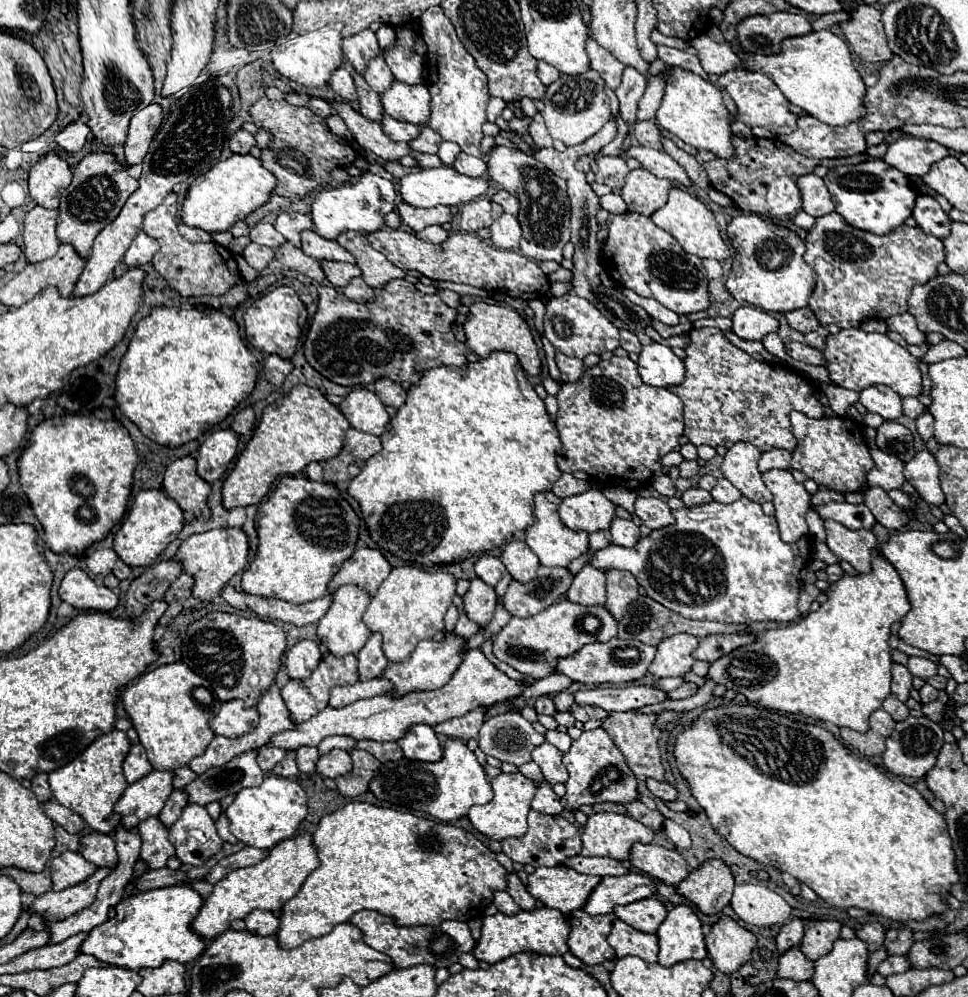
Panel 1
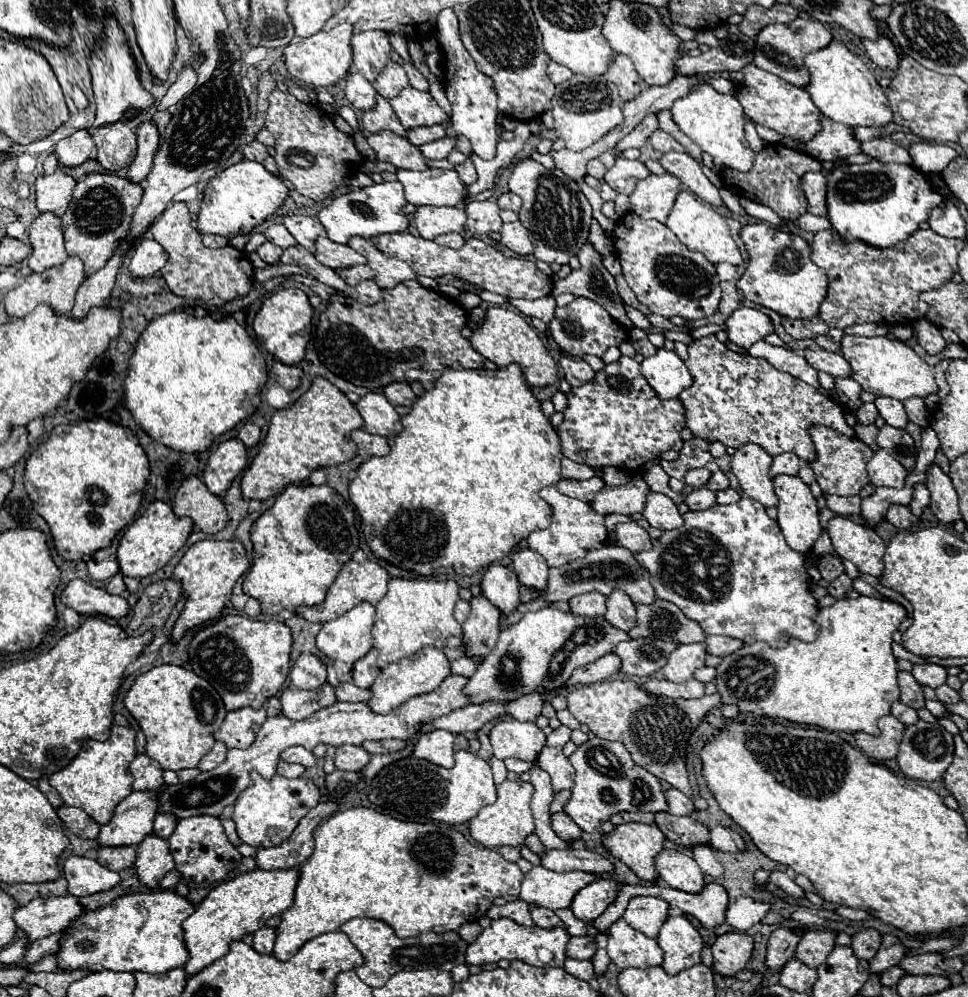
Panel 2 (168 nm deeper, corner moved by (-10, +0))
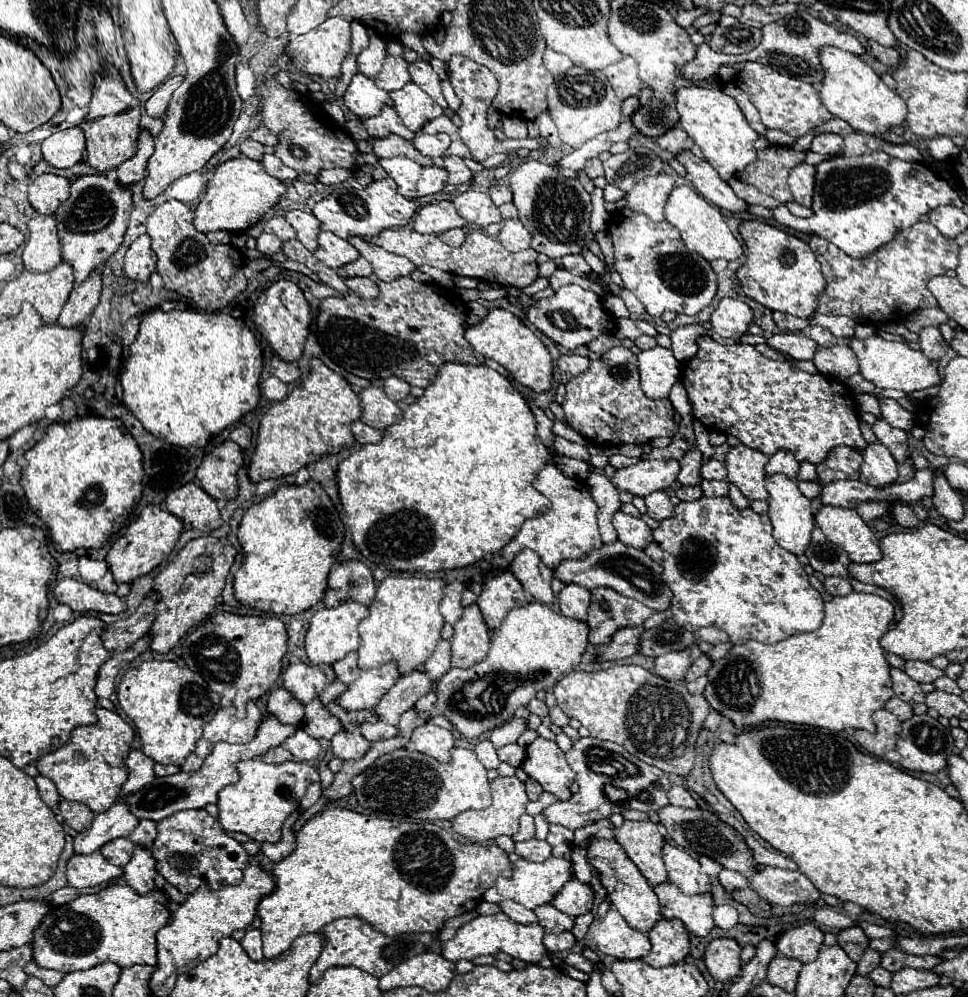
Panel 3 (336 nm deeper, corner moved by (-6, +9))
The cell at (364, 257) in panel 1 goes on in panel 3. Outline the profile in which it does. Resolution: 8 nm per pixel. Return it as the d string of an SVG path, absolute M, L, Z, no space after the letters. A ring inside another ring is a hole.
M349 237L347 241L373 265L373 275L381 281L393 281L401 275L409 275L411 271L415 271L415 265L407 257L389 253L363 237Z

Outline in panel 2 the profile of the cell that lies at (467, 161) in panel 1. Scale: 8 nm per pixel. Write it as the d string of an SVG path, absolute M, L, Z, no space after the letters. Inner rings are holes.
M471 160L455 166L455 170L457 170L457 174L459 174L459 180L461 180L465 186L469 186L469 184L473 184L473 182L477 180L477 172L475 172L475 166L473 166Z

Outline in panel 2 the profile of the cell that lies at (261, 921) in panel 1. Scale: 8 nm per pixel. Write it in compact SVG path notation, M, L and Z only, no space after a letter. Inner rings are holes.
M265 926L253 934L253 950L259 954L271 954L273 952L273 942L275 942L275 930Z

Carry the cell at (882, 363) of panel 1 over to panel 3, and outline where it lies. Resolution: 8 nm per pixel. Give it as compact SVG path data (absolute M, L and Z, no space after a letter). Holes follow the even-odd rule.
M873 335L869 339L857 339L851 337L849 347L853 349L853 353L859 359L859 373L875 383L877 389L899 389L899 391L919 391L919 389L927 389L931 385L939 385L941 377L937 373L937 369L931 365L931 361L917 349L911 349L909 343L893 343L893 341L885 341L879 335Z

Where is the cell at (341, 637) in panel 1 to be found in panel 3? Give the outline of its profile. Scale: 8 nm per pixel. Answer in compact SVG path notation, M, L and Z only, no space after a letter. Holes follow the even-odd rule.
M345 601L337 607L331 607L331 609L327 609L327 607L319 609L313 615L309 629L307 629L307 635L305 635L305 651L311 659L311 663L315 663L315 665L335 663L339 659L343 659L347 653L357 651L359 645L361 645L357 625L365 617L369 617L369 609L367 609L367 605L357 603L357 601Z

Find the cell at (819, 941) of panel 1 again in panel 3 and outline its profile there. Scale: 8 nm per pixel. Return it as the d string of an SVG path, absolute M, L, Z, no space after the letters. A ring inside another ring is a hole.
M807 923L807 925L785 931L777 939L777 951L783 957L791 957L791 959L799 959L801 963L809 963L817 959L821 943L823 943L823 931L817 925Z

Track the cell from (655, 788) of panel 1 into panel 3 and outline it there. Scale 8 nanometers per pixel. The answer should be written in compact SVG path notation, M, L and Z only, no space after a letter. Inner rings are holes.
M673 785L673 787L667 791L667 797L669 797L669 803L671 803L671 805L677 805L677 807L691 807L691 809L697 807L695 799L687 793L685 787Z

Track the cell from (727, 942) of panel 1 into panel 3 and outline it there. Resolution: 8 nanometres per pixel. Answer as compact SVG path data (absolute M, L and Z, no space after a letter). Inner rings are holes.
M731 937L713 939L705 951L705 965L717 981L731 981L739 975L741 947Z

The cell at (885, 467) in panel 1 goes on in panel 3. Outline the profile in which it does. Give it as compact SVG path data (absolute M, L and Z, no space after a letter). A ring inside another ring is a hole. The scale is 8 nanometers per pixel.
M879 443L867 445L867 449L863 451L863 465L859 479L873 487L891 485L897 479L897 461L891 457L885 445Z

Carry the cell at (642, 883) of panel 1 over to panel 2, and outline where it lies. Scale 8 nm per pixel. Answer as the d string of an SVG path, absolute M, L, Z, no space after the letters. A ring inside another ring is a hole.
M595 880L575 894L571 912L583 922L593 922L615 900L619 888L621 884L615 880Z

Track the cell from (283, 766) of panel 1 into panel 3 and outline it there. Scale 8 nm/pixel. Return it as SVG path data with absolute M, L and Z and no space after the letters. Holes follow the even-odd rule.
M275 747L271 751L267 751L263 757L261 757L265 763L275 763L275 765L281 765L285 761L295 761L295 757L291 757L291 753L287 753L283 747Z

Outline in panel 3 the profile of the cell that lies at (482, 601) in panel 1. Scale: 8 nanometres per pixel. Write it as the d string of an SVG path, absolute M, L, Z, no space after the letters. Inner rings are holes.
M477 603L465 607L463 617L453 627L455 627L455 635L451 639L451 647L453 647L451 667L467 669L483 661L483 657L489 651L491 631Z

